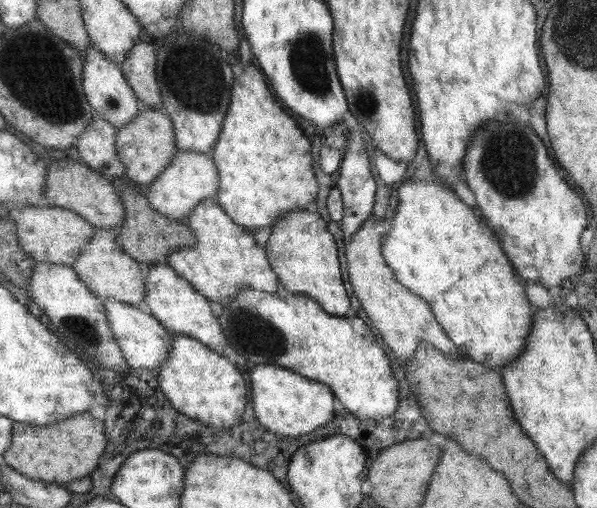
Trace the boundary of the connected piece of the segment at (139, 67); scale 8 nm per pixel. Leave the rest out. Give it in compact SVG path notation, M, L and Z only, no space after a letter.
M144 37L133 44L130 53L120 62L122 75L133 89L134 95L152 109L162 110L161 88L158 87L154 47L150 39Z

